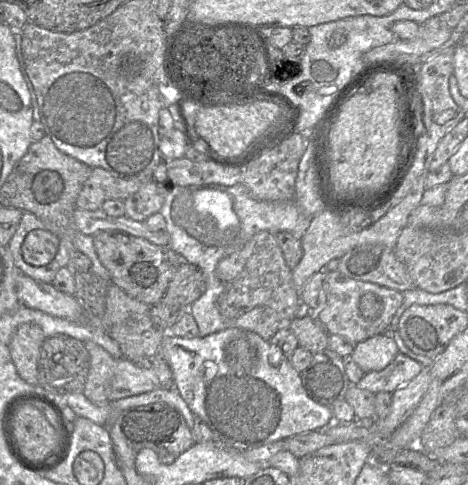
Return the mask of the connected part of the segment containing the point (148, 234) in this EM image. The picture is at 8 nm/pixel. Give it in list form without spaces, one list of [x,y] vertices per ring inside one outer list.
[[[76,209],[73,213],[73,223],[76,232],[84,235],[94,235],[100,231],[119,230],[132,236],[144,238],[158,246],[168,247],[170,237],[166,233],[151,232],[144,222],[139,222],[127,216],[112,217],[102,209],[96,211]]]

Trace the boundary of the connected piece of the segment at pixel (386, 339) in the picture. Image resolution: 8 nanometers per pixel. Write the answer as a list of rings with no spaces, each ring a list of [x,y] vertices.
[[[383,333],[355,344],[352,358],[356,364],[365,372],[381,371],[388,366],[399,349],[394,338]]]

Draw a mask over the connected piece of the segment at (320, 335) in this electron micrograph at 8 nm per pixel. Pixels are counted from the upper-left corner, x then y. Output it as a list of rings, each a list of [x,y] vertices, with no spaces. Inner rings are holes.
[[[316,315],[296,317],[285,325],[297,338],[299,346],[312,354],[328,349],[329,333],[321,326]]]

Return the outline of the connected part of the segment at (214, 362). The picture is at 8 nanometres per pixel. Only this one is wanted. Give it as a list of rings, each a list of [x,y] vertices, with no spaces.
[[[233,326],[205,337],[195,338],[182,338],[167,332],[162,341],[161,353],[172,371],[174,388],[179,392],[181,398],[187,404],[190,411],[199,416],[209,426],[216,438],[216,444],[218,446],[245,451],[279,440],[285,440],[303,432],[324,430],[334,421],[331,406],[325,406],[315,402],[308,395],[303,386],[300,378],[300,372],[293,368],[288,358],[283,356],[282,351],[278,347],[272,345],[269,341],[264,340],[255,332]]]

